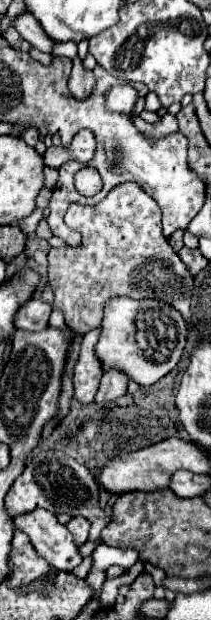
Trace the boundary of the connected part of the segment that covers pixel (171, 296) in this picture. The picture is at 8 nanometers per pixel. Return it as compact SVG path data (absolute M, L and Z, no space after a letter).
M125 183L125 187L115 187L101 203L89 205L75 205L69 207L65 215L65 223L75 231L81 231L83 241L77 247L63 245L59 249L49 251L49 283L55 293L55 307L59 307L65 315L67 327L75 335L85 335L91 329L97 329L101 323L101 309L105 299L113 295L129 295L133 299L159 299L173 305L187 321L191 319L191 289L193 289L193 275L185 263L181 263L175 249L161 233L161 209L157 203L141 191L135 183Z

